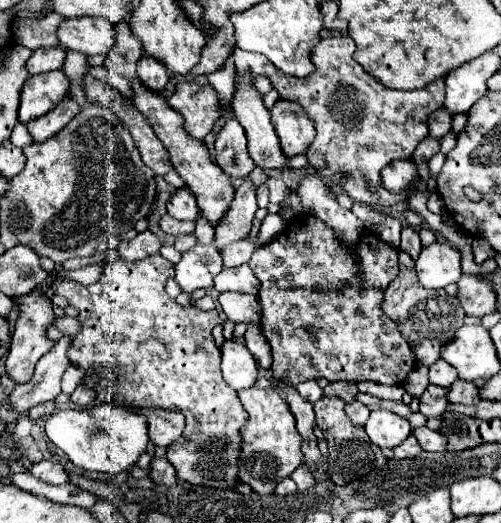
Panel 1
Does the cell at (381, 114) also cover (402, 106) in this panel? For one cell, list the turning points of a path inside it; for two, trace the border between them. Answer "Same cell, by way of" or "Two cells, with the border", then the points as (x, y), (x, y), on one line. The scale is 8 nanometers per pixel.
Same cell, by way of (395, 116)

